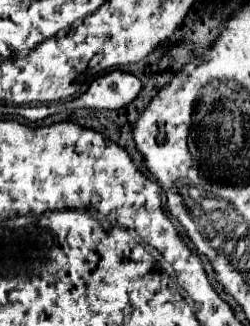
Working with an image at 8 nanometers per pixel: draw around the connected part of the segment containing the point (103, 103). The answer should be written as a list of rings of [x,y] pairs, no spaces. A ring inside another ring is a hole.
[[[112,71],[90,83],[88,91],[80,95],[80,107],[86,109],[120,109],[140,93],[140,79],[126,71]]]

